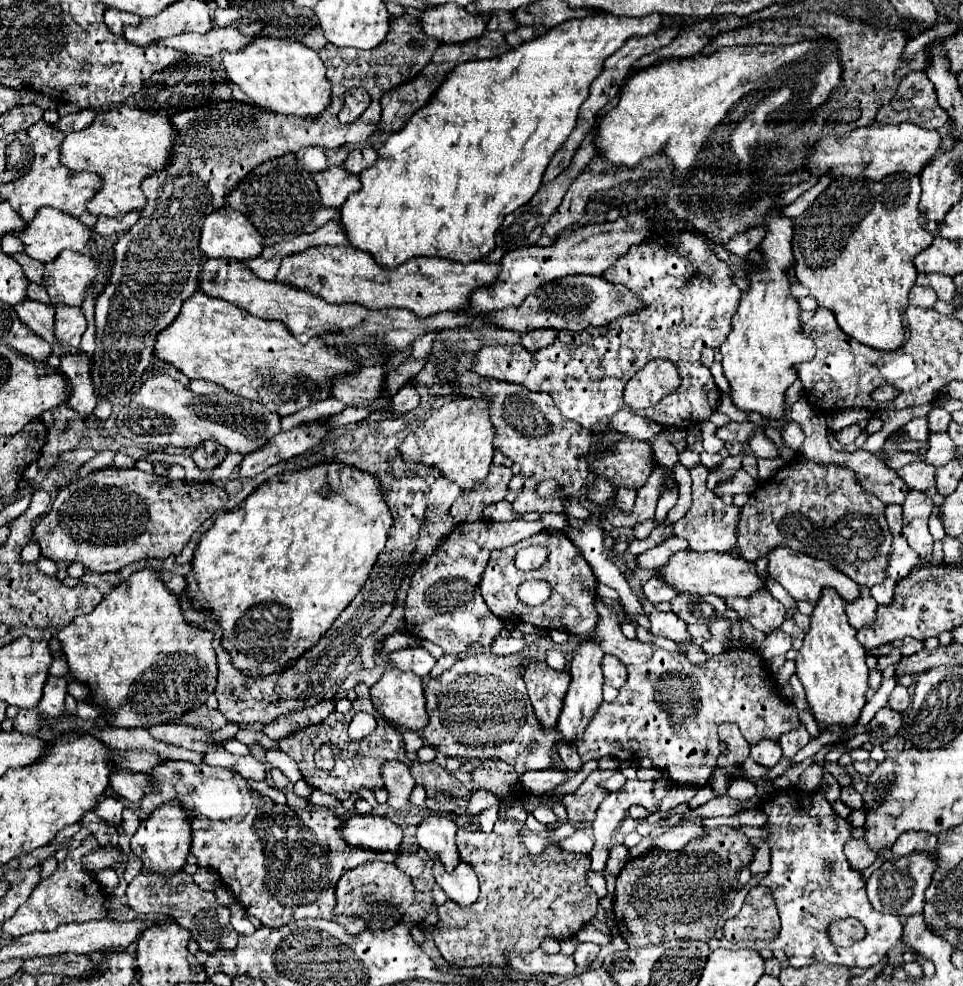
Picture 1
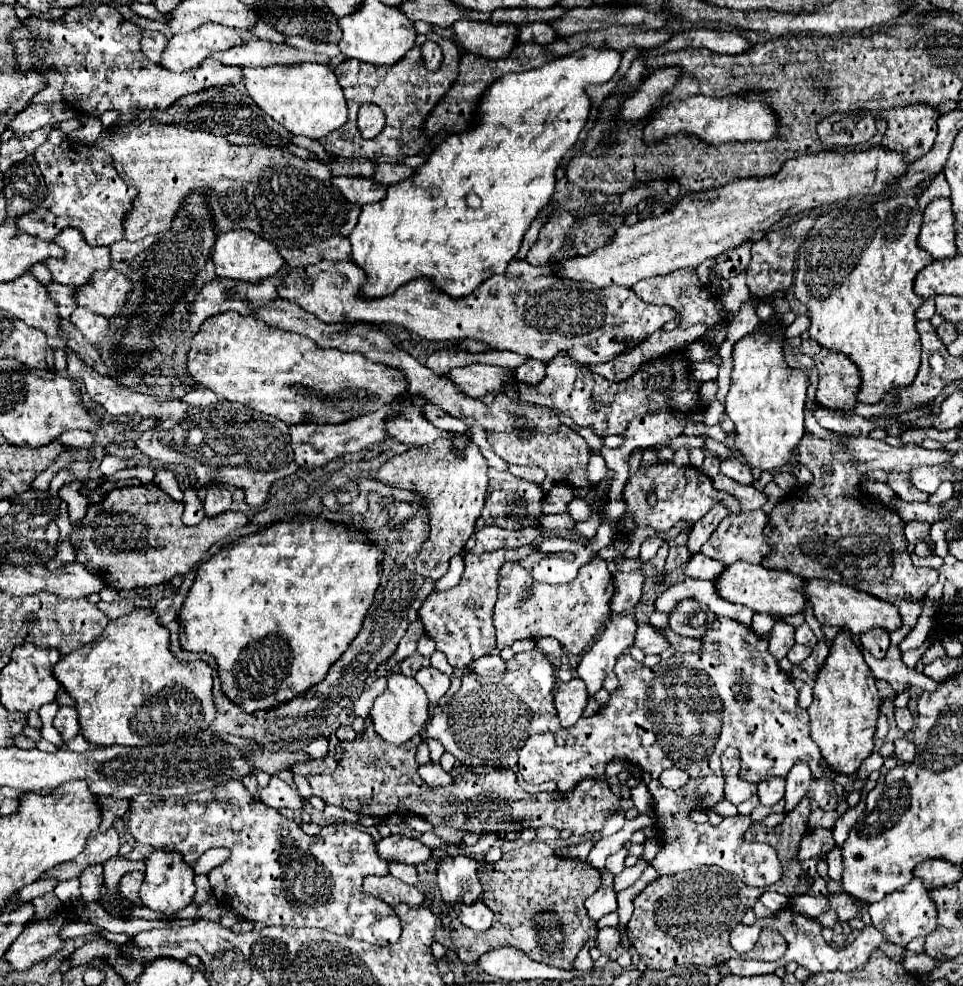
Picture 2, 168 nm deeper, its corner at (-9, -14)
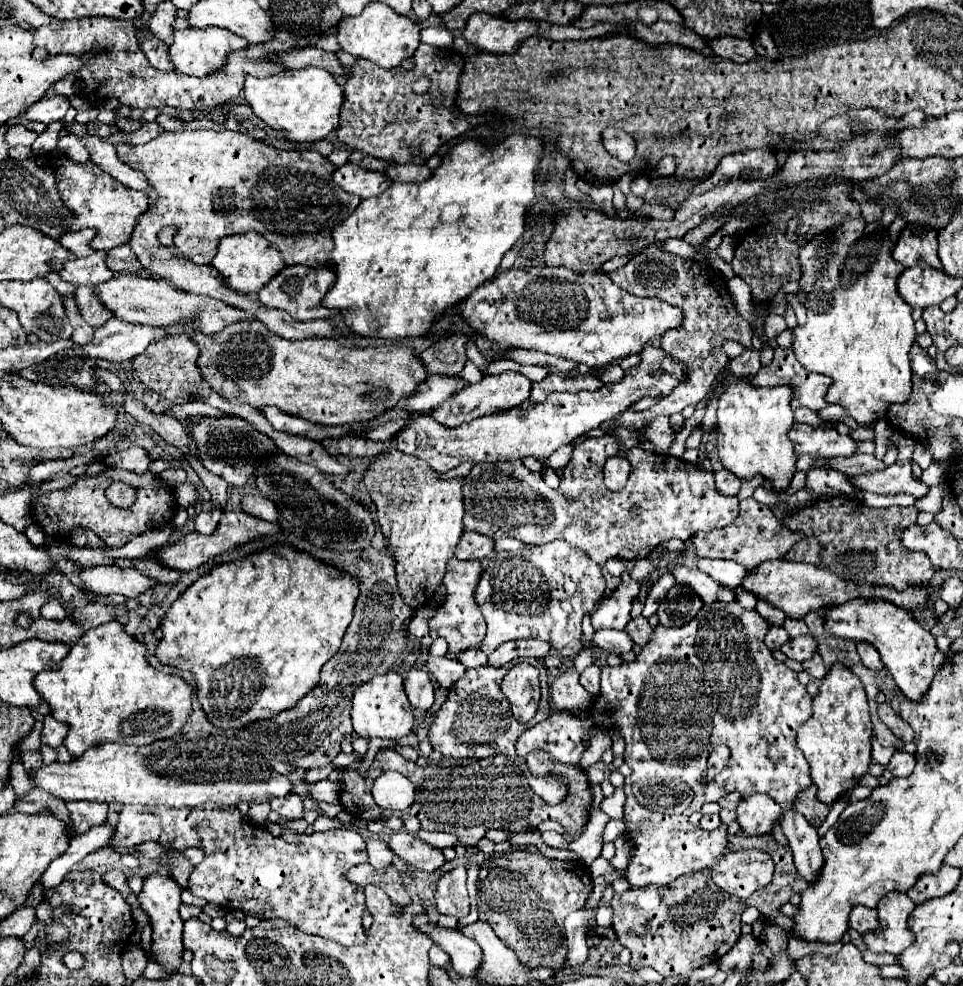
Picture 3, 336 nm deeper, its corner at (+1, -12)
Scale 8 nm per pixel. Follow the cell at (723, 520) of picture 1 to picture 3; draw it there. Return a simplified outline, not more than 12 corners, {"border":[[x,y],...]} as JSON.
{"border":[[740,500],[726,528],[696,532],[696,556],[756,568],[802,534],[768,506]]}

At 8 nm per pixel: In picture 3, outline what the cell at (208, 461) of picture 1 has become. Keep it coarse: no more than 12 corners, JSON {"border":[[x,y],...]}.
{"border":[[220,508],[202,510],[194,518],[196,530],[212,534],[222,516]]}

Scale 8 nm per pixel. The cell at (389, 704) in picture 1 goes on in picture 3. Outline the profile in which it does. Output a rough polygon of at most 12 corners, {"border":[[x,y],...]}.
{"border":[[394,670],[354,690],[352,724],[362,738],[398,740],[414,724]]}

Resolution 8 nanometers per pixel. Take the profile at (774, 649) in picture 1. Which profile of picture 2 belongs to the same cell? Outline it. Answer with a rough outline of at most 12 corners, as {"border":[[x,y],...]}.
{"border":[[796,644],[788,650],[788,660],[800,664],[810,656],[810,648]]}

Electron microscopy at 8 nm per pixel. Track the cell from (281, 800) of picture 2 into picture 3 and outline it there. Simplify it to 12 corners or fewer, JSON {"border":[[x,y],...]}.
{"border":[[292,796],[268,800],[270,808],[286,820],[302,818],[302,798]]}

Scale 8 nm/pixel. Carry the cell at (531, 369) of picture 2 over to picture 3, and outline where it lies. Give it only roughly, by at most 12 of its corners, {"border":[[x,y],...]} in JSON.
{"border":[[520,372],[484,376],[430,416],[458,426],[522,404],[532,382]]}

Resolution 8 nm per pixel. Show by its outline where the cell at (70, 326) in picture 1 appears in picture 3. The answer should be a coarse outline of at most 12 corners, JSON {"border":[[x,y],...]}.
{"border":[[88,286],[76,288],[80,316],[100,328],[112,314]]}

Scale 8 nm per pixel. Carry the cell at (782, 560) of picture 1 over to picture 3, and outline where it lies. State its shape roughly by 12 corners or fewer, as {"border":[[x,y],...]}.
{"border":[[888,600],[828,606],[824,628],[866,640],[920,700],[944,664],[934,636]]}

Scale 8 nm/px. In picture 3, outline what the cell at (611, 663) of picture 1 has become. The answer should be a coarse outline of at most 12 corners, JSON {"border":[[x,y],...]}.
{"border":[[600,666],[580,674],[580,684],[596,696],[600,692]]}

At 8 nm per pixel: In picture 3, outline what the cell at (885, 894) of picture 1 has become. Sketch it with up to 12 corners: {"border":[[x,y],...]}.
{"border":[[888,892],[876,908],[880,928],[864,942],[900,954],[912,944],[906,892]]}

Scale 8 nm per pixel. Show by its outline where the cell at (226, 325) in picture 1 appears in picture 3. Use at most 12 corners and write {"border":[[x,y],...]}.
{"border":[[246,318],[192,332],[224,400],[324,426],[426,378],[408,346],[290,342]]}

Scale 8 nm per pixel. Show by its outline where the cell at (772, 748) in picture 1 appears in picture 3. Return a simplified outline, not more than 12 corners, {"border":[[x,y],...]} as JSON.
{"border":[[748,796],[736,808],[748,836],[770,832],[782,808],[770,796]]}

